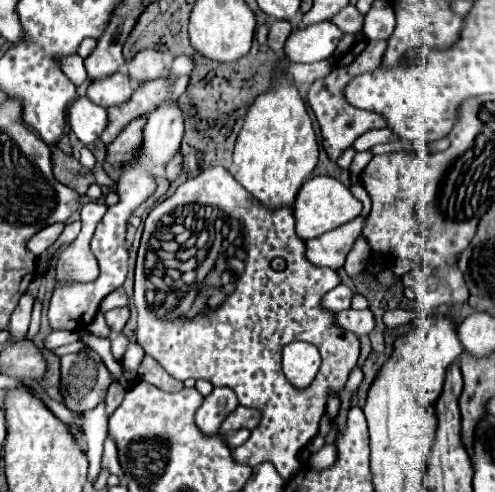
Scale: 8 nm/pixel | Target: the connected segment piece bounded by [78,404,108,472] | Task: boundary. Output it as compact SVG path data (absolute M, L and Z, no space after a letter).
M98 404L88 414L82 414L78 422L82 424L82 432L84 432L84 438L88 442L90 470L98 472L100 470L100 462L102 462L102 444L104 444L106 430L108 430L108 420L106 420L106 412L104 412L104 404Z

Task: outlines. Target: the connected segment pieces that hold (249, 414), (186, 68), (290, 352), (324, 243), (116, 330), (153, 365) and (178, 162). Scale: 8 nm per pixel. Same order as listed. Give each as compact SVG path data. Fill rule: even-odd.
M238 406L234 412L230 412L226 416L226 420L222 422L220 426L220 434L228 434L228 432L234 432L234 430L240 430L240 428L256 428L260 422L260 414L256 414L254 410L246 410L244 406Z
M178 56L172 62L172 74L174 76L182 76L182 74L190 74L194 68L194 58L192 56Z
M292 342L282 350L284 376L298 390L304 390L312 384L321 363L318 349L308 342Z
M354 218L348 226L340 226L340 230L332 230L332 234L322 234L320 238L312 238L306 242L306 260L314 266L326 266L332 270L340 270L344 266L346 254L350 252L354 240L360 236L364 226L364 218Z
M114 308L114 310L108 310L104 316L106 316L106 324L108 324L110 332L112 334L120 334L124 324L128 322L130 310L128 308Z
M144 356L142 362L140 362L140 368L138 368L138 378L144 380L144 382L150 382L154 386L158 386L160 390L166 390L166 392L178 392L184 388L184 384L176 378L172 378L152 356Z
M176 152L176 154L174 154L174 158L166 164L166 180L168 180L168 182L174 182L174 180L182 174L182 164L184 164L182 154L180 154L180 152Z

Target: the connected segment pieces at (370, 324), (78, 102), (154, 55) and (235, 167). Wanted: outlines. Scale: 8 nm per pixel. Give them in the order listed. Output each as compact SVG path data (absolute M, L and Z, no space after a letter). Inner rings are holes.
M342 310L340 314L336 314L336 326L340 326L342 330L354 332L356 336L362 334L370 334L374 330L374 314L370 310Z
M80 96L68 106L68 124L82 144L92 144L106 128L108 114L90 98Z
M144 48L128 62L128 74L134 84L164 76L164 56L160 50Z
M282 74L282 78L276 78L276 86L250 106L236 140L230 174L266 210L278 210L294 204L304 176L314 170L316 162L318 144L306 106L290 78Z

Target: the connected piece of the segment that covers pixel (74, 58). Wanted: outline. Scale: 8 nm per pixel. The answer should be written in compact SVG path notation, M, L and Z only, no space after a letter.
M72 54L72 56L64 56L60 60L60 70L64 74L68 74L68 78L80 86L84 80L86 80L86 68L84 68L84 60L78 56L78 54Z

